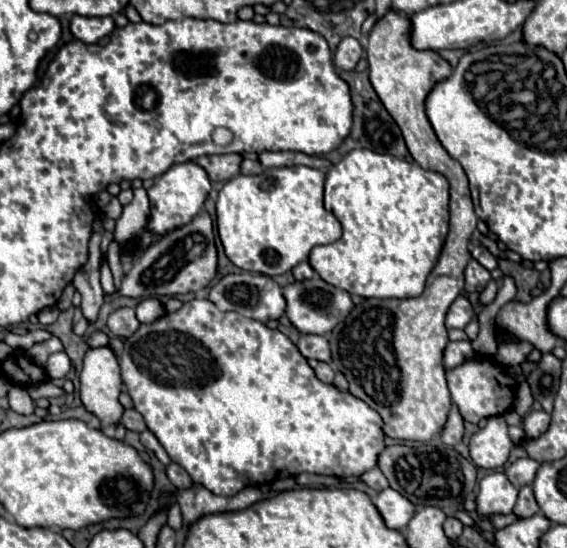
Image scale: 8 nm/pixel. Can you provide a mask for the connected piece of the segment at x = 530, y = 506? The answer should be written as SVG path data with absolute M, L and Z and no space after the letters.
M523 485L519 489L519 499L517 499L515 507L513 507L513 513L517 517L521 517L521 519L527 519L527 517L539 513L539 505L537 505L537 501L533 497L533 489L529 485Z

